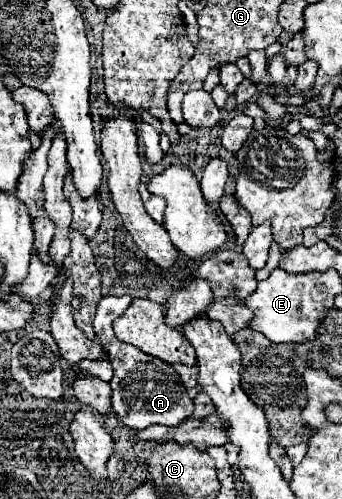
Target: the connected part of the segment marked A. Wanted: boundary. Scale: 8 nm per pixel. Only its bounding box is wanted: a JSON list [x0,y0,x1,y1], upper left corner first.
[93,296,193,430]

